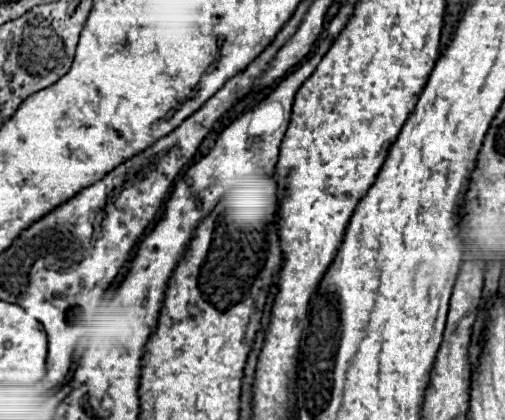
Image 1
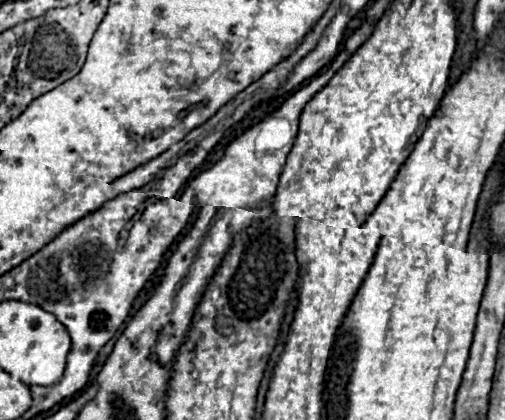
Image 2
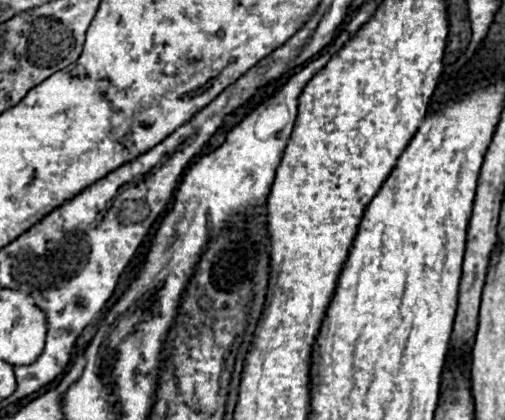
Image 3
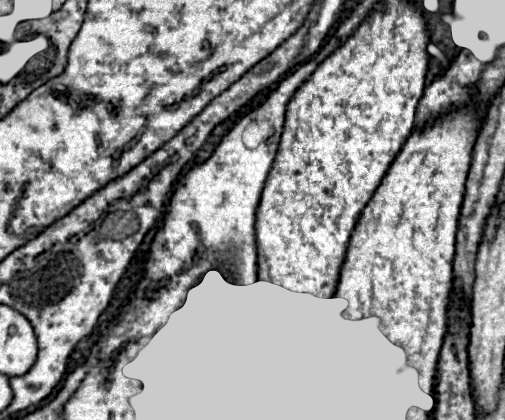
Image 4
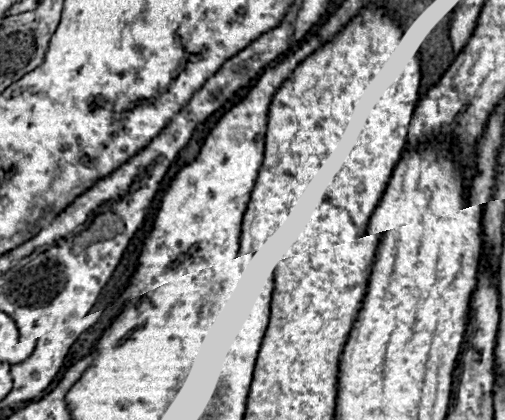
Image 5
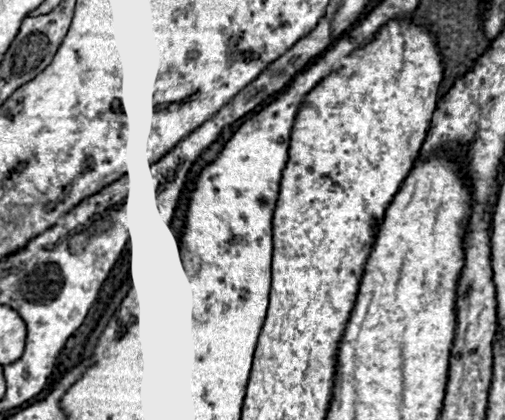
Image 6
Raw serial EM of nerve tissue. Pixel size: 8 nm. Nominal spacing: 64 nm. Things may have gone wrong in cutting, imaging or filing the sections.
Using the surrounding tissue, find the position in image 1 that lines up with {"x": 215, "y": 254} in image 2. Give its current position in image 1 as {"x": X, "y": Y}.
{"x": 187, "y": 243}

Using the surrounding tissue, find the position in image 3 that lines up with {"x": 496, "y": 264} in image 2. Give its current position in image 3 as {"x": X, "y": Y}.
{"x": 476, "y": 236}

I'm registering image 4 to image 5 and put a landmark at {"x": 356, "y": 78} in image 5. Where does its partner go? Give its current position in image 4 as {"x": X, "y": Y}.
{"x": 372, "y": 80}

